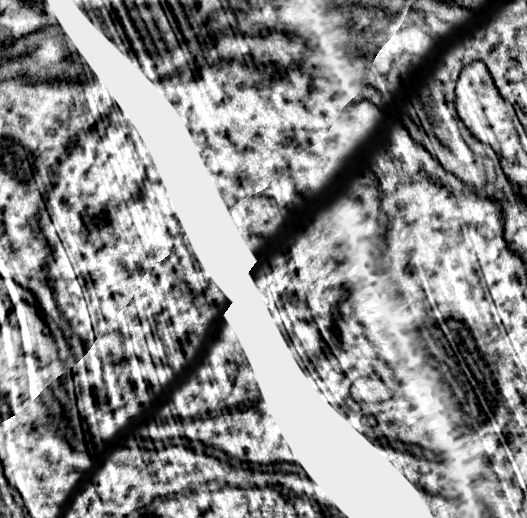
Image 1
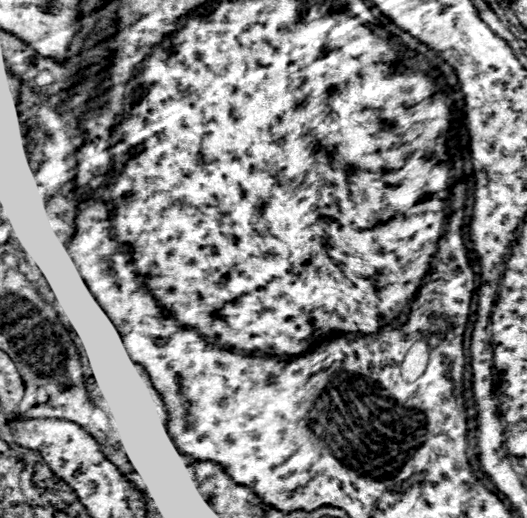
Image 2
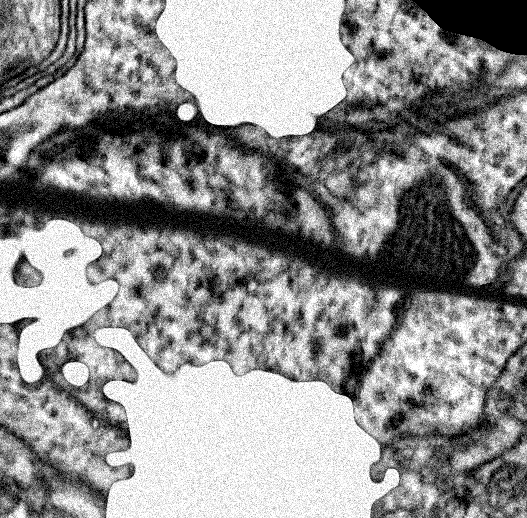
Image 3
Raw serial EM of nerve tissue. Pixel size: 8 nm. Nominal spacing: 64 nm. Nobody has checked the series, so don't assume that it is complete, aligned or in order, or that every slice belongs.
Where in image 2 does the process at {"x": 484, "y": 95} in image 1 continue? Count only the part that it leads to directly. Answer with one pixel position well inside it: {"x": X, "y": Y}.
{"x": 114, "y": 503}

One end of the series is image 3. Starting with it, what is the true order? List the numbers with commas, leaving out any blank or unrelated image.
3, 2, 1

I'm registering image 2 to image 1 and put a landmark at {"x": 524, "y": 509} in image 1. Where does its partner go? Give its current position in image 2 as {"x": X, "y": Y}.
{"x": 475, "y": 513}

